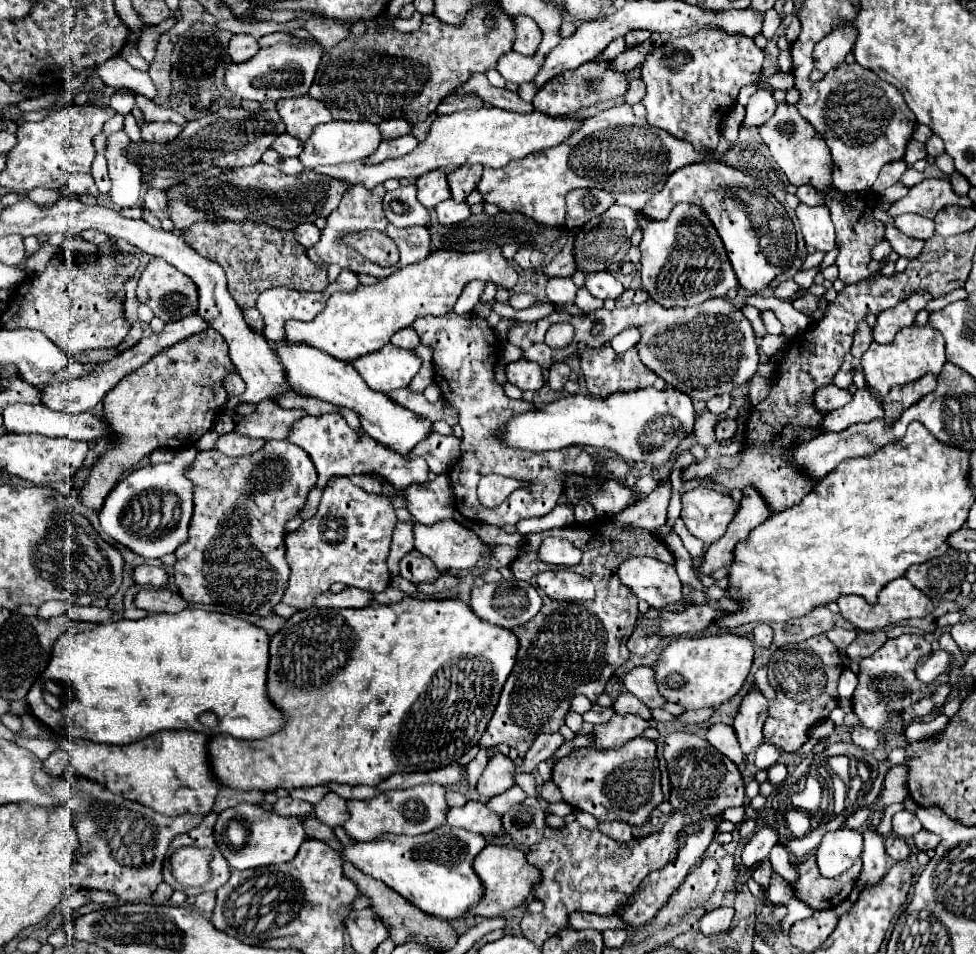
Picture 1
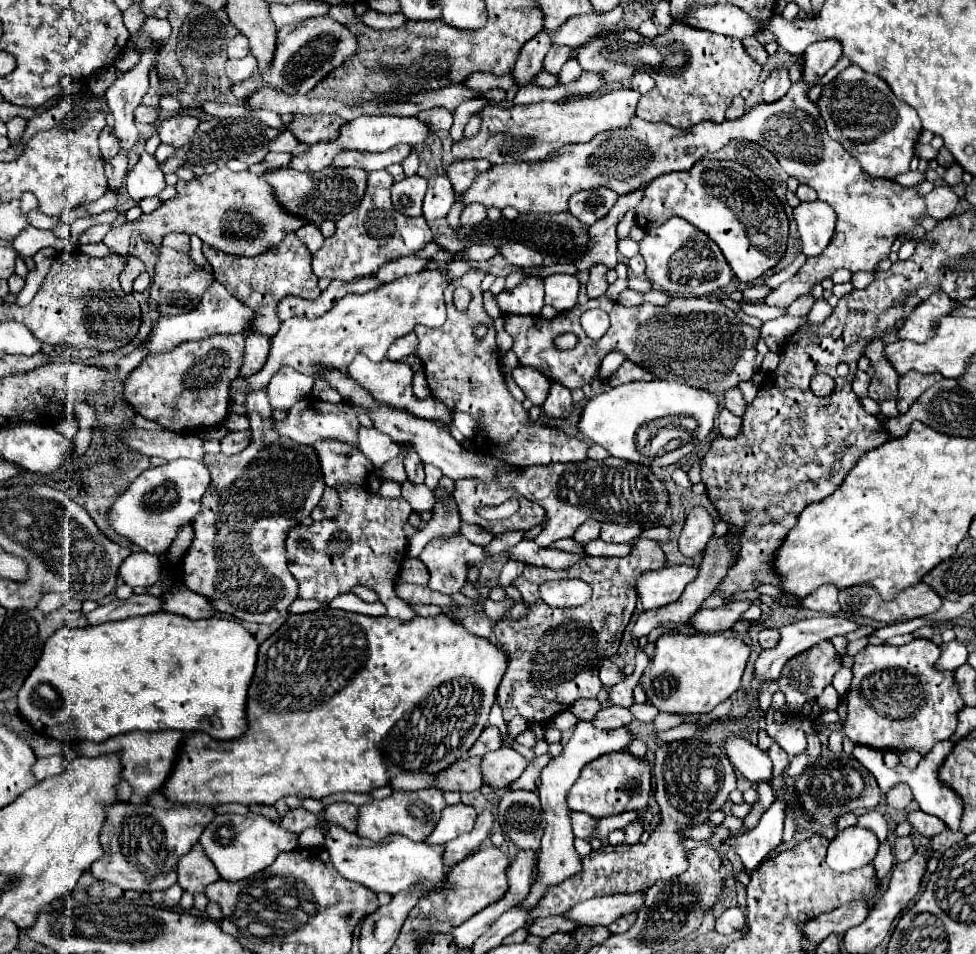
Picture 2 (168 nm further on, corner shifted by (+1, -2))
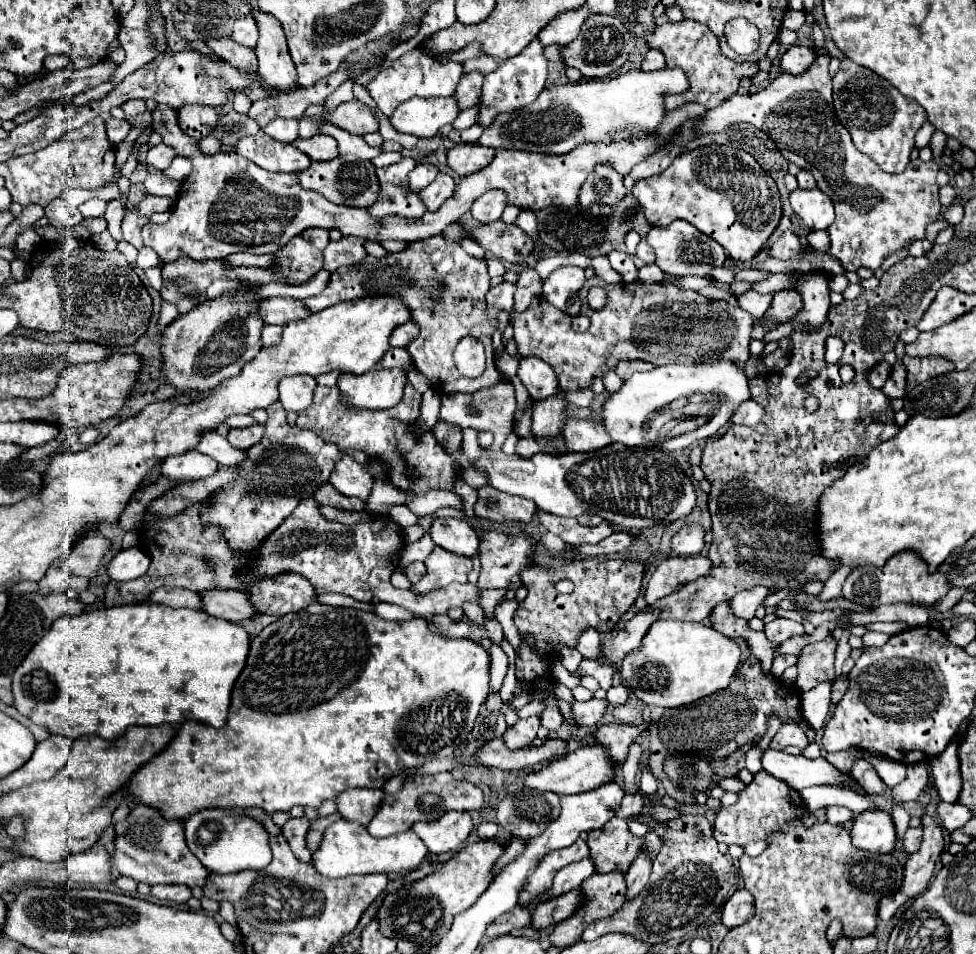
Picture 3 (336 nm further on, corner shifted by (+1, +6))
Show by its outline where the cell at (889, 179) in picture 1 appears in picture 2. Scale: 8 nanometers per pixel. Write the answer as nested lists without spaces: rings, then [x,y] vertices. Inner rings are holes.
[[[907,171],[907,173],[895,177],[895,181],[903,183],[905,187],[915,187],[915,185],[919,185],[923,179],[925,179],[925,175],[923,175],[921,171]]]

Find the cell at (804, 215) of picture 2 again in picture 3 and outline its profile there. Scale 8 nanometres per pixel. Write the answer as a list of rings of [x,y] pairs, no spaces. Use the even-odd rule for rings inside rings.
[[[795,189],[793,193],[789,193],[789,199],[793,211],[801,217],[805,227],[809,227],[811,231],[827,229],[835,219],[833,203],[829,195],[825,195],[819,189],[811,189],[811,191]]]

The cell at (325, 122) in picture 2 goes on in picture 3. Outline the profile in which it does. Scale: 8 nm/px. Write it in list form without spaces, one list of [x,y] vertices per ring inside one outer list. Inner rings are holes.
[[[357,99],[341,103],[335,109],[327,109],[325,115],[327,115],[329,123],[333,123],[333,125],[337,125],[337,127],[353,133],[353,135],[377,131],[375,115],[371,113],[371,109],[367,105],[363,105]]]

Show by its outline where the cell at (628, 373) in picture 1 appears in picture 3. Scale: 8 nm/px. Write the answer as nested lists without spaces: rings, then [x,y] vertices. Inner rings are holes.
[[[621,361],[621,363],[617,363],[615,373],[625,381],[625,379],[629,379],[635,371],[649,371],[649,369],[653,369],[653,365],[647,363],[647,361]]]

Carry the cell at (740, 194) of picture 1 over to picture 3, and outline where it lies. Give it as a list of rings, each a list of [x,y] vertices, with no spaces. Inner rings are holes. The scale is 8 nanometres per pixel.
[[[705,145],[685,151],[659,175],[637,181],[633,195],[653,227],[685,219],[713,237],[737,263],[751,263],[779,225],[781,201],[775,181],[743,149]]]

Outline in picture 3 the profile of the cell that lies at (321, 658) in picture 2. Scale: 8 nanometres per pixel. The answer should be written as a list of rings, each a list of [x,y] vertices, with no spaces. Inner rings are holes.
[[[313,603],[305,607],[305,611],[279,617],[275,623],[267,625],[257,637],[251,639],[247,665],[233,687],[229,721],[223,729],[213,729],[199,721],[183,723],[179,733],[167,743],[165,751],[155,755],[149,763],[145,763],[145,767],[141,767],[133,775],[125,797],[121,799],[115,797],[113,801],[117,805],[123,801],[143,803],[143,805],[157,807],[167,819],[187,819],[189,815],[209,807],[231,807],[231,809],[261,807],[267,813],[289,811],[293,805],[319,807],[325,799],[335,799],[345,789],[353,789],[353,787],[377,789],[385,779],[399,775],[407,767],[419,767],[431,759],[453,757],[459,745],[463,745],[469,739],[473,725],[481,713],[481,707],[489,697],[489,691],[491,691],[489,667],[491,667],[491,657],[485,647],[481,647],[471,639],[447,639],[445,635],[441,635],[441,631],[433,631],[423,617],[415,617],[411,621],[385,621],[373,615],[371,611],[363,611],[363,609]]]

